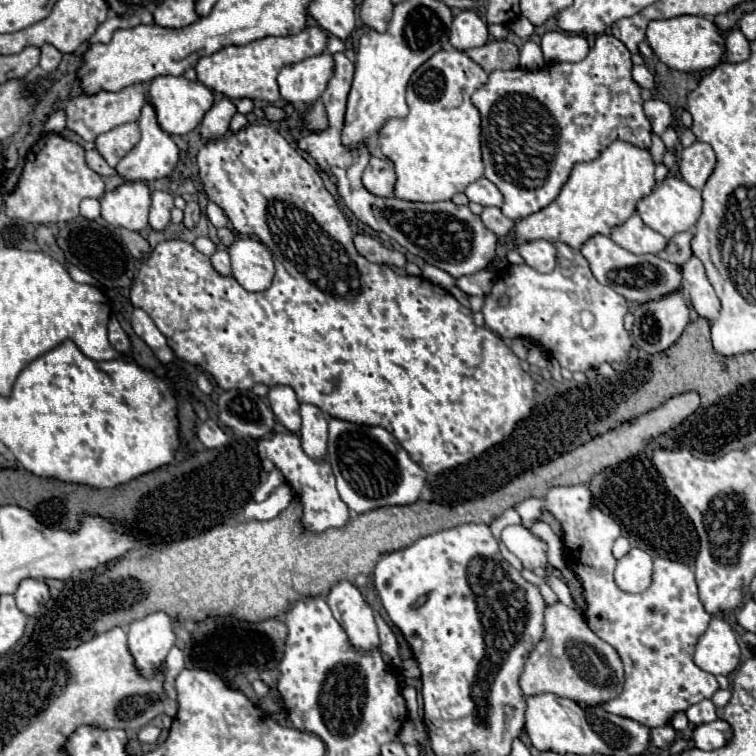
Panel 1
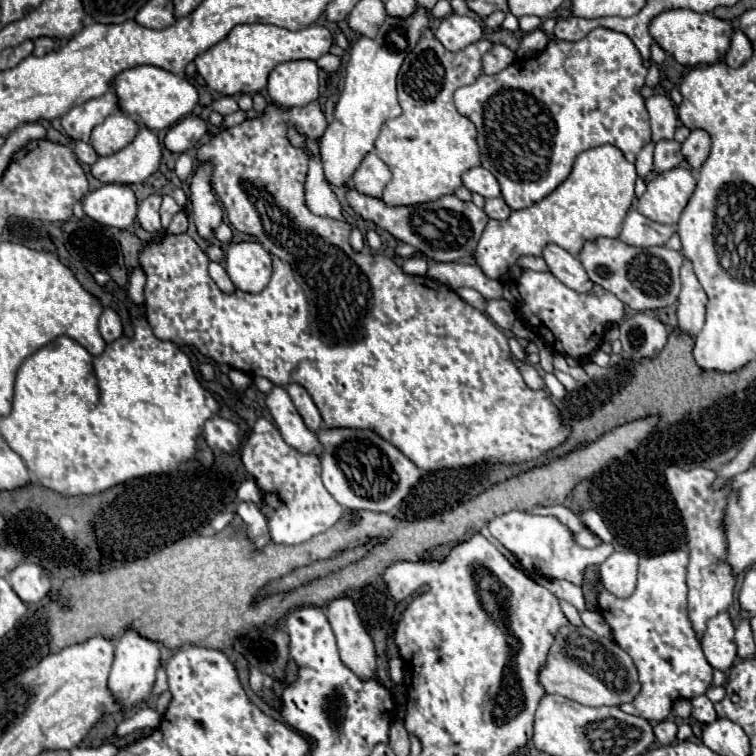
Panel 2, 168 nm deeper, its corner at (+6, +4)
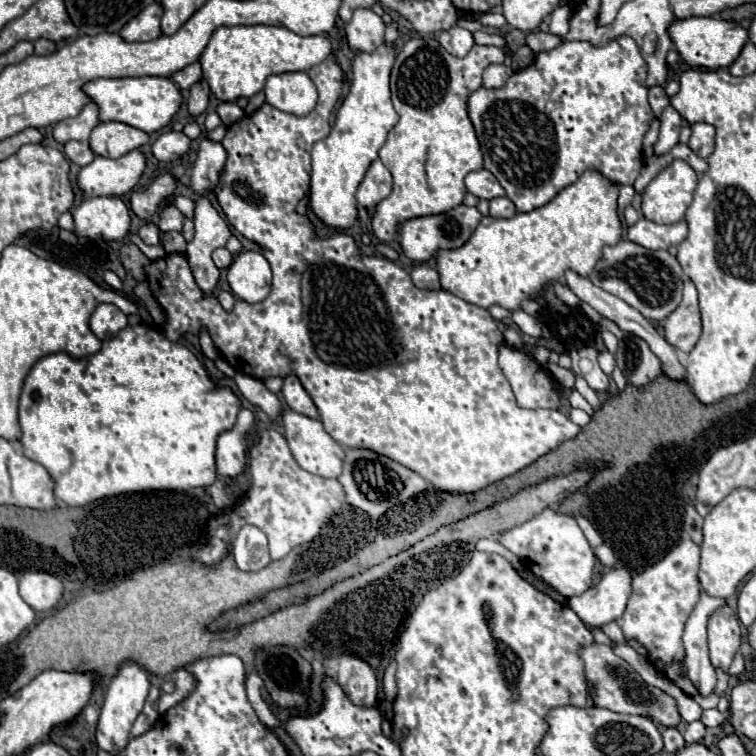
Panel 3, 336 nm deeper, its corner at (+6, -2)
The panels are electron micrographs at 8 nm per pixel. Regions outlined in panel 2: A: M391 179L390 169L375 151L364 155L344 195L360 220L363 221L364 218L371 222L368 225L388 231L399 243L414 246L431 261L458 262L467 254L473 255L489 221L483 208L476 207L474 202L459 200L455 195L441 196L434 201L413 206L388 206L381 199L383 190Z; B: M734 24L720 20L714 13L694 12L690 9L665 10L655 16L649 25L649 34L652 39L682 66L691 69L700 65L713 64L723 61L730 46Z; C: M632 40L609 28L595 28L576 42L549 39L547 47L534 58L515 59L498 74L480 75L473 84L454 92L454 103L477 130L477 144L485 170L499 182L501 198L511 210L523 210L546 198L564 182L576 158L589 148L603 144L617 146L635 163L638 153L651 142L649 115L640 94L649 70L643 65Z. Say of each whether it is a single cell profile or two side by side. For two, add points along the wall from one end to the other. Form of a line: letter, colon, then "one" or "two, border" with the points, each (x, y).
A: two, border (350, 184), (361, 193), (366, 193), (380, 199)
B: one
C: one

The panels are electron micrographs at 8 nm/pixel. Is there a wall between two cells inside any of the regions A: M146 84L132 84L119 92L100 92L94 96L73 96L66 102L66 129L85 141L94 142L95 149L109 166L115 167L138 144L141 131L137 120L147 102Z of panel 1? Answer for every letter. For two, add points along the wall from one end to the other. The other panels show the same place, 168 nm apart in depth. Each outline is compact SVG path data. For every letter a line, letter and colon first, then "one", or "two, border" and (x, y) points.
A: two, border (136, 122), (127, 121), (116, 125), (101, 133), (93, 141)

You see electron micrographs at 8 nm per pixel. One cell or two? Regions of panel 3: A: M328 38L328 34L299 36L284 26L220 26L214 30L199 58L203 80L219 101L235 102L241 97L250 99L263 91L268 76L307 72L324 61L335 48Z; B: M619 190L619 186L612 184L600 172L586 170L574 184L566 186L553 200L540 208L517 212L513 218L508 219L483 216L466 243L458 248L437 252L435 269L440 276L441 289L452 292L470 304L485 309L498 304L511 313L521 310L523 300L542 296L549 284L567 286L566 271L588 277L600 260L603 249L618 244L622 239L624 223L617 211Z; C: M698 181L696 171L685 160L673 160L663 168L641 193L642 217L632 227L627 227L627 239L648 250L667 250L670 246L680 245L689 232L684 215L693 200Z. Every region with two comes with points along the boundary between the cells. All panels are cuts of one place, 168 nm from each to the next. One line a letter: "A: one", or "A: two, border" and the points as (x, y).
A: one
B: one
C: two, border (642, 215), (657, 223), (674, 223), (683, 219)

